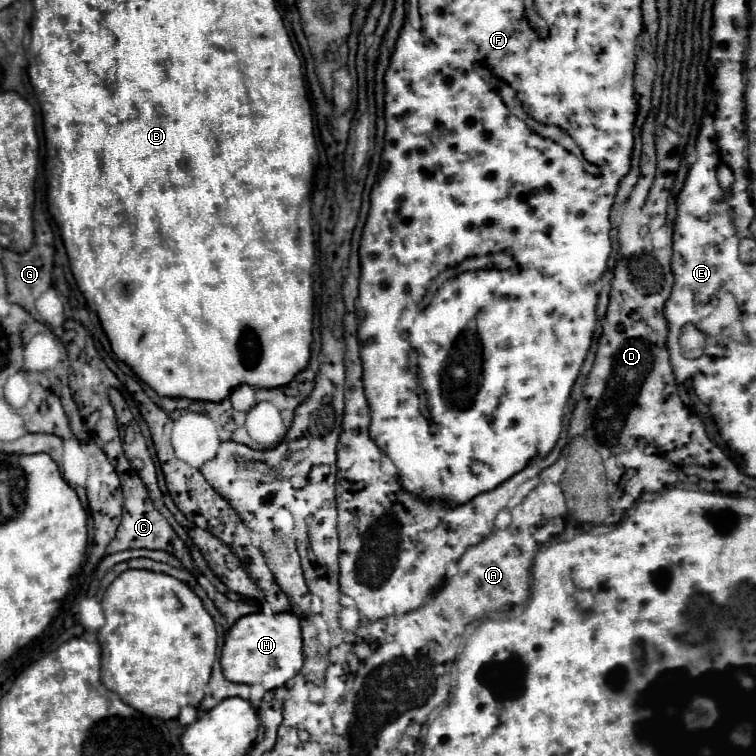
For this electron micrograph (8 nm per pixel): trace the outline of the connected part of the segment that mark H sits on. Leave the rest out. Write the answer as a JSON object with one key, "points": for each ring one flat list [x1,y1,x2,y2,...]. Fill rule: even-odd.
{"points":[[282,612,282,614,248,614,242,616,226,634,226,642,222,648,222,672,230,682,244,682,244,684,262,684,266,690,274,690,284,686,292,676,298,674,302,668,302,638,300,638,300,624,296,614]]}

